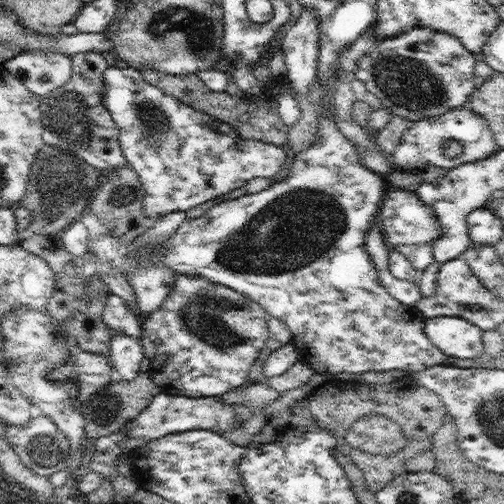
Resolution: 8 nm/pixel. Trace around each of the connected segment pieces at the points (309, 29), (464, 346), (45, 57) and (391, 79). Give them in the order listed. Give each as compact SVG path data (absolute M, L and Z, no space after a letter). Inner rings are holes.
M306 7L295 18L293 26L283 33L282 40L276 45L284 51L287 66L286 82L290 88L305 95L317 79L319 57L319 16L316 9Z
M454 316L425 319L425 335L447 356L480 358L484 356L483 330L469 320Z
M60 51L20 52L14 58L2 62L2 65L42 98L64 86L73 73L71 55Z
M416 27L376 42L350 77L361 80L392 115L402 116L412 124L467 106L477 90L476 57L448 32Z

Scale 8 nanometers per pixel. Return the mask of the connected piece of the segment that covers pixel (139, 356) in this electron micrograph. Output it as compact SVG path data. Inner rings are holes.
M114 333L111 335L110 354L111 366L120 381L131 381L139 376L141 364L145 362L139 337Z

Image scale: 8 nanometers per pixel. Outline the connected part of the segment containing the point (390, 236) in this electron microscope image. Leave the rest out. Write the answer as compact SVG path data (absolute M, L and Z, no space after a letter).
M388 186L388 192L385 193L377 213L377 220L382 223L386 243L391 249L402 244L434 244L442 236L437 216L432 208L408 188L391 187L390 191Z

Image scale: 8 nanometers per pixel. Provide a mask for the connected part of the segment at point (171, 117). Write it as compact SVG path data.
M108 67L104 71L103 81L104 104L117 124L118 138L128 166L138 173L145 190L143 207L148 216L156 218L170 212L191 213L195 206L212 199L221 199L224 194L242 188L253 178L276 176L287 159L282 147L243 138L231 124L192 108L156 88L134 67Z

